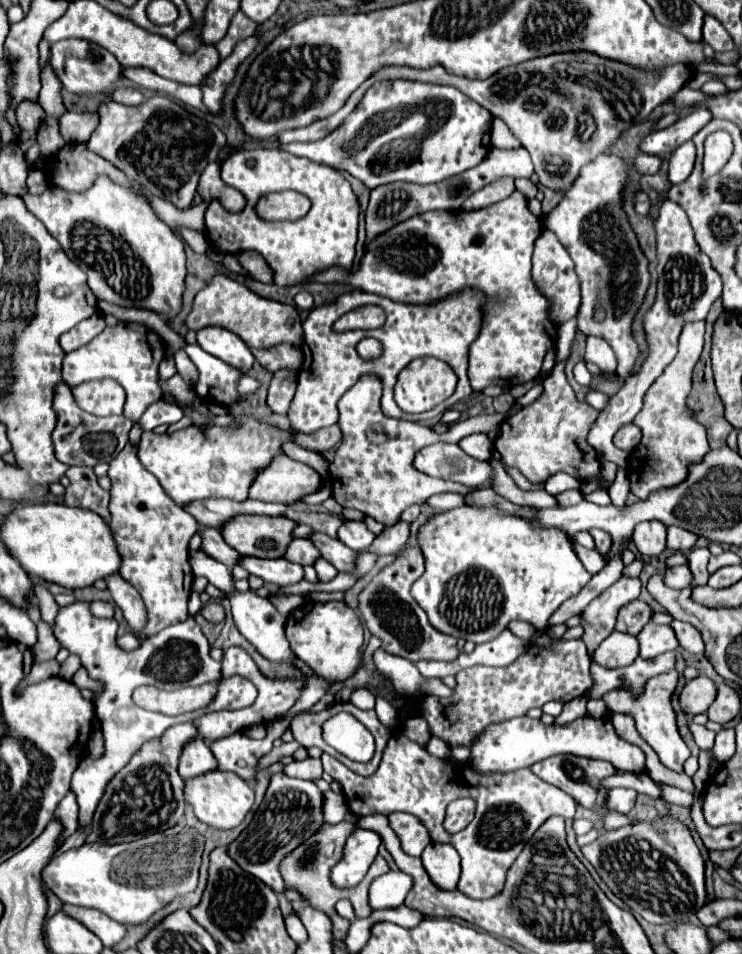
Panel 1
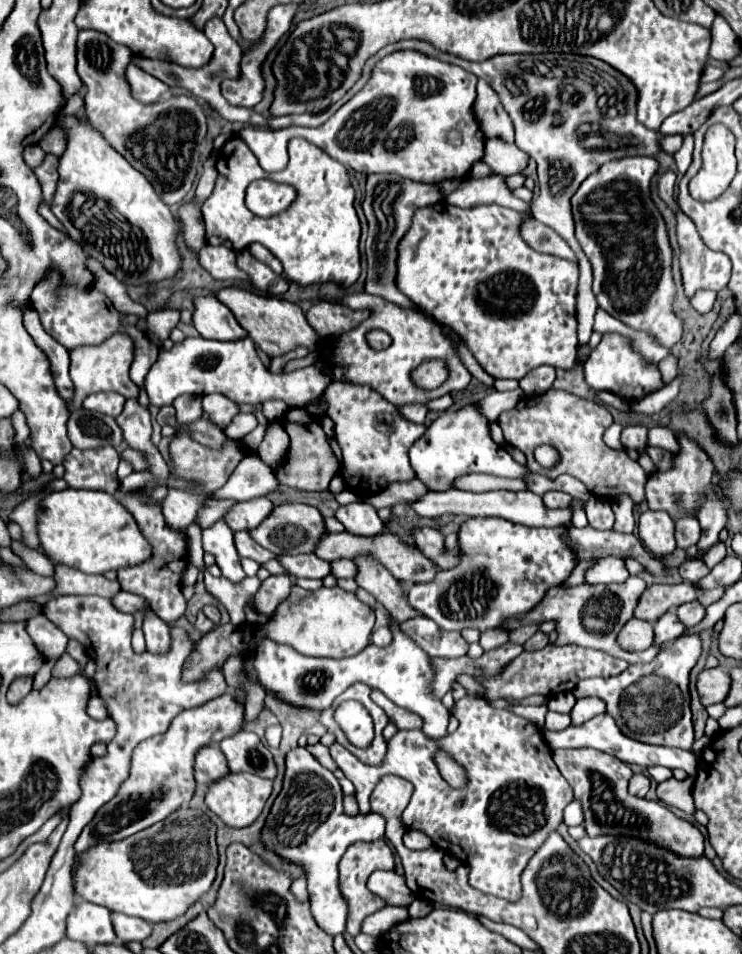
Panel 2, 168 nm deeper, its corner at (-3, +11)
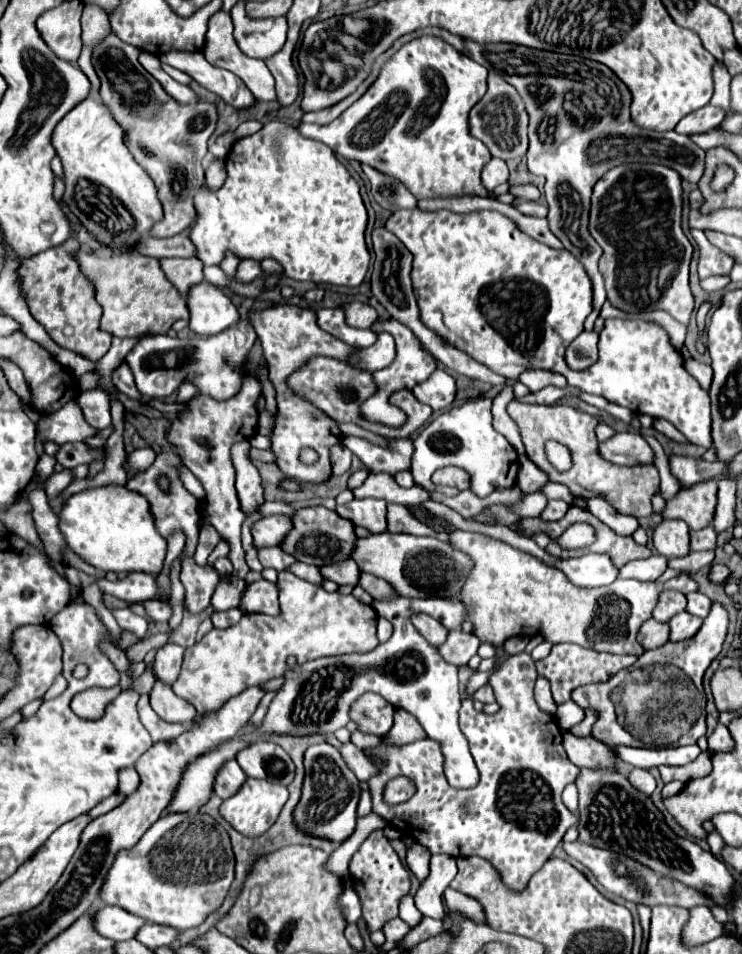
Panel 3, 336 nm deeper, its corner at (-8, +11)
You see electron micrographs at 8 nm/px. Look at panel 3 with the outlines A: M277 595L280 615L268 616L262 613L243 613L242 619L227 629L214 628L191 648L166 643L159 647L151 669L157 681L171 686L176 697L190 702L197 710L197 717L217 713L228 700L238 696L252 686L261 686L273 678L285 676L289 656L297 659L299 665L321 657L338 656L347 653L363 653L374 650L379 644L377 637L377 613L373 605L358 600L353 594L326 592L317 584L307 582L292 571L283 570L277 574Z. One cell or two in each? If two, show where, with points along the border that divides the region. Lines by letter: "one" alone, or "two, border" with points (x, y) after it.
A: two, border (185, 649), (182, 655), (179, 674), (171, 687)

